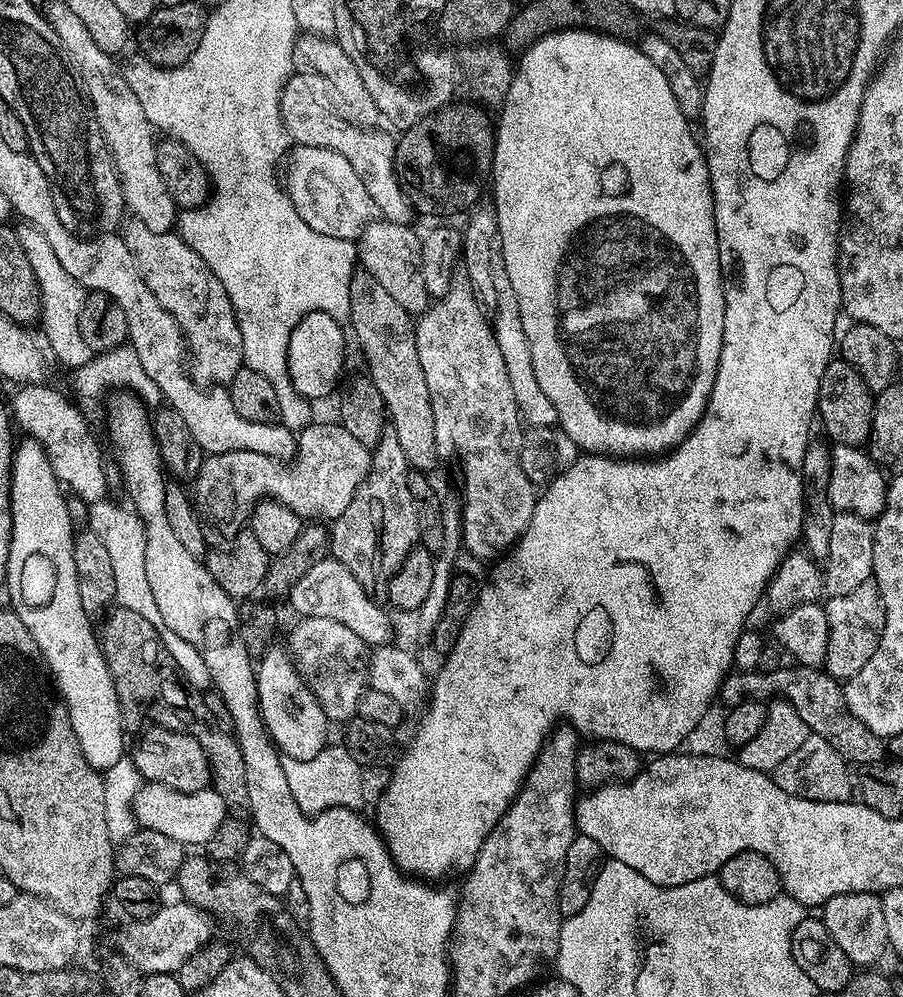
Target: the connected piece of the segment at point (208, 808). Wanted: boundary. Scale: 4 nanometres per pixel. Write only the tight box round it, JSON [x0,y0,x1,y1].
[134,782,226,846]

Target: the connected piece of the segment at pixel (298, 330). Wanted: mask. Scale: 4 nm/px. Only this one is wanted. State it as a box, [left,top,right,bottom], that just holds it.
[288,312,344,400]

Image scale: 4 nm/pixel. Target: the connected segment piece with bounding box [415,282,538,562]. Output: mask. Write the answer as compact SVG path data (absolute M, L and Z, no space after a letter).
M453 283L445 296L439 297L435 302L429 303L428 308L419 315L415 321L416 345L418 346L418 358L422 362L422 374L426 377L426 386L430 389L430 406L434 410L434 434L436 435L436 447L441 453L448 456L456 455L460 463L460 472L464 475L464 496L462 495L462 530L464 531L463 547L472 556L480 560L495 561L505 555L520 539L521 534L530 526L530 518L534 518L534 506L538 495L538 488L533 483L531 476L522 470L522 446L525 434L525 425L520 419L520 411L514 402L514 389L510 386L510 374L506 374L506 361L502 359L502 350L498 350L496 334L490 320L487 320L486 309L480 305L478 298L472 293L467 283Z

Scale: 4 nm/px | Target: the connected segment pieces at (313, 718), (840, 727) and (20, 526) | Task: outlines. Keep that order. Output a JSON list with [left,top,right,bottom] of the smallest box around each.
[[255,647,326,760],[719,667,886,766],[8,438,126,770]]

